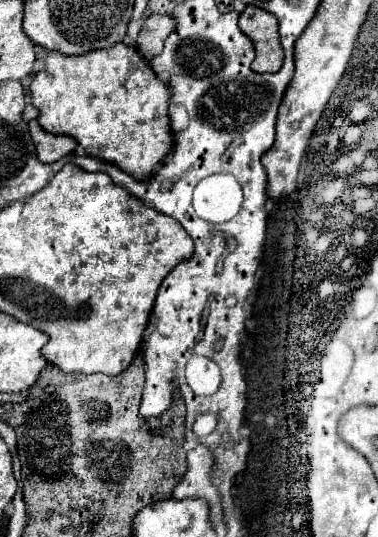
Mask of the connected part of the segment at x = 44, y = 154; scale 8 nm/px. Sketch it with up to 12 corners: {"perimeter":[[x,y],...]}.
{"perimeter":[[29,123],[39,161],[55,163],[73,153],[75,139],[43,131]]}

